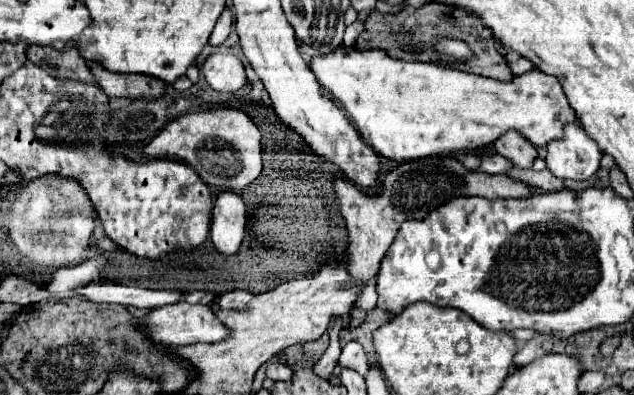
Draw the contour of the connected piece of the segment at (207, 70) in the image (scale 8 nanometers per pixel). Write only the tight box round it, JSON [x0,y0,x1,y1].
[200,53,246,91]

